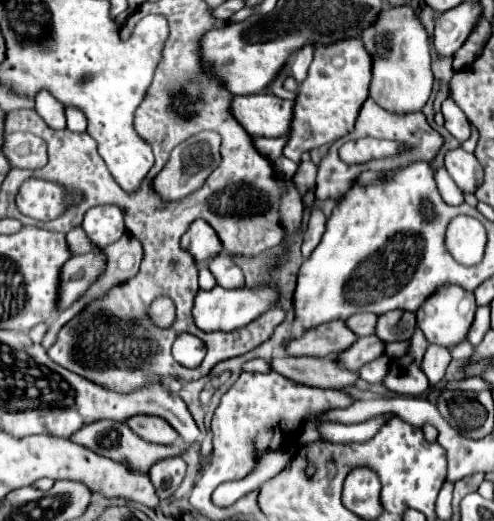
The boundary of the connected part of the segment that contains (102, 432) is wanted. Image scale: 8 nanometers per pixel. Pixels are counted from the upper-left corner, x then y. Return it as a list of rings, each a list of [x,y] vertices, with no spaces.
[[[102,419],[102,421],[94,421],[90,425],[84,425],[82,429],[78,429],[70,441],[84,445],[86,449],[92,449],[94,453],[100,453],[104,457],[110,457],[114,461],[126,461],[128,465],[142,469],[144,473],[148,473],[148,465],[152,465],[152,461],[158,461],[158,457],[172,457],[176,455],[174,447],[168,445],[154,445],[144,441],[142,437],[138,437],[126,423],[120,421],[110,421],[110,419]]]

